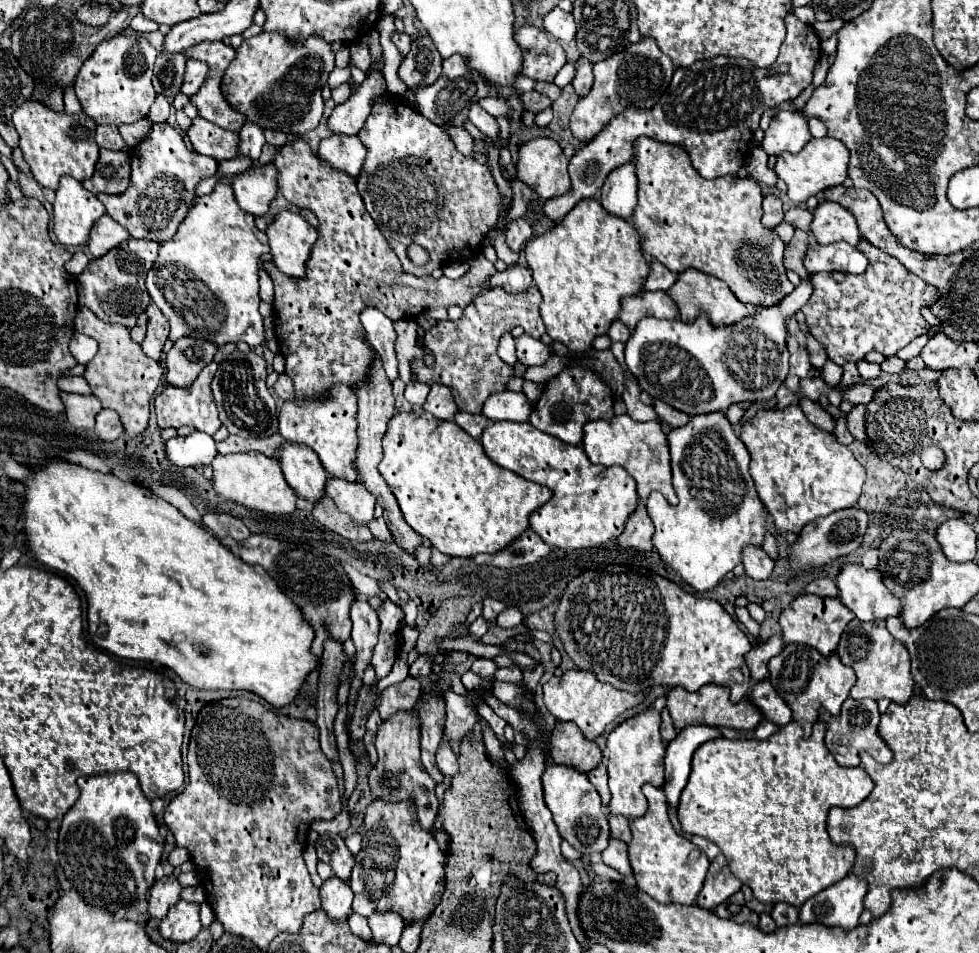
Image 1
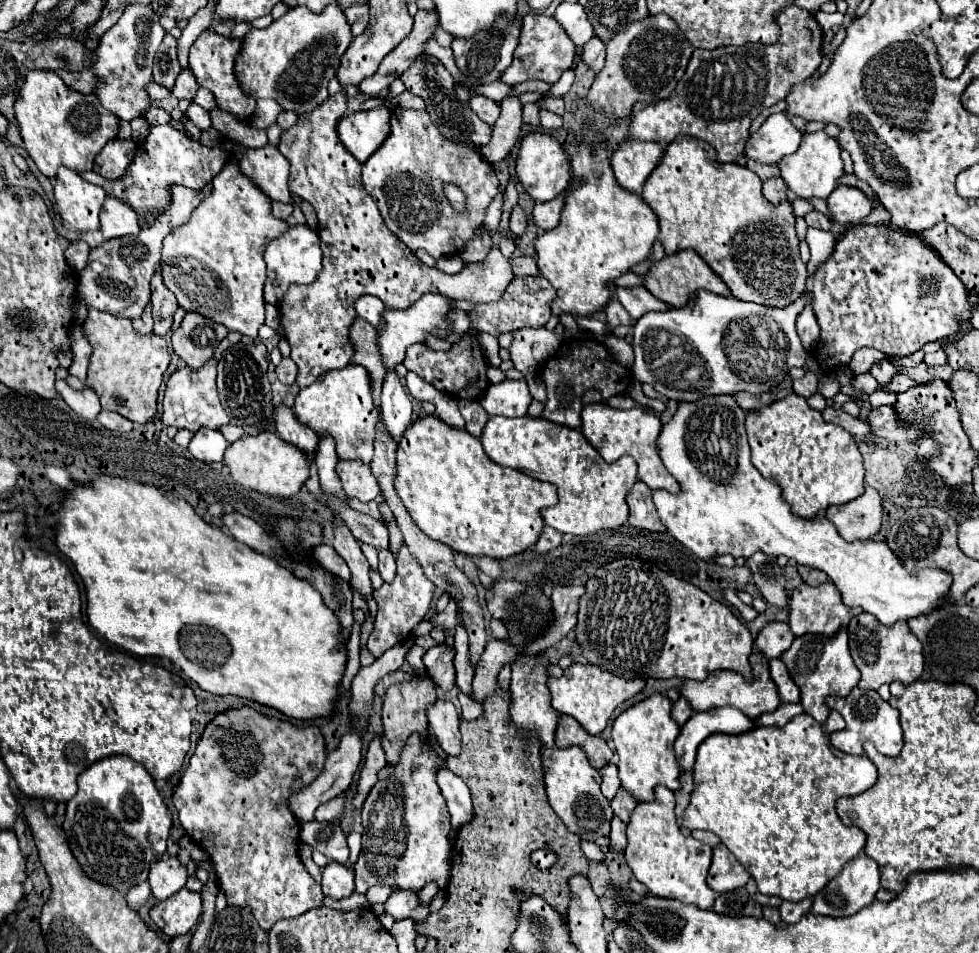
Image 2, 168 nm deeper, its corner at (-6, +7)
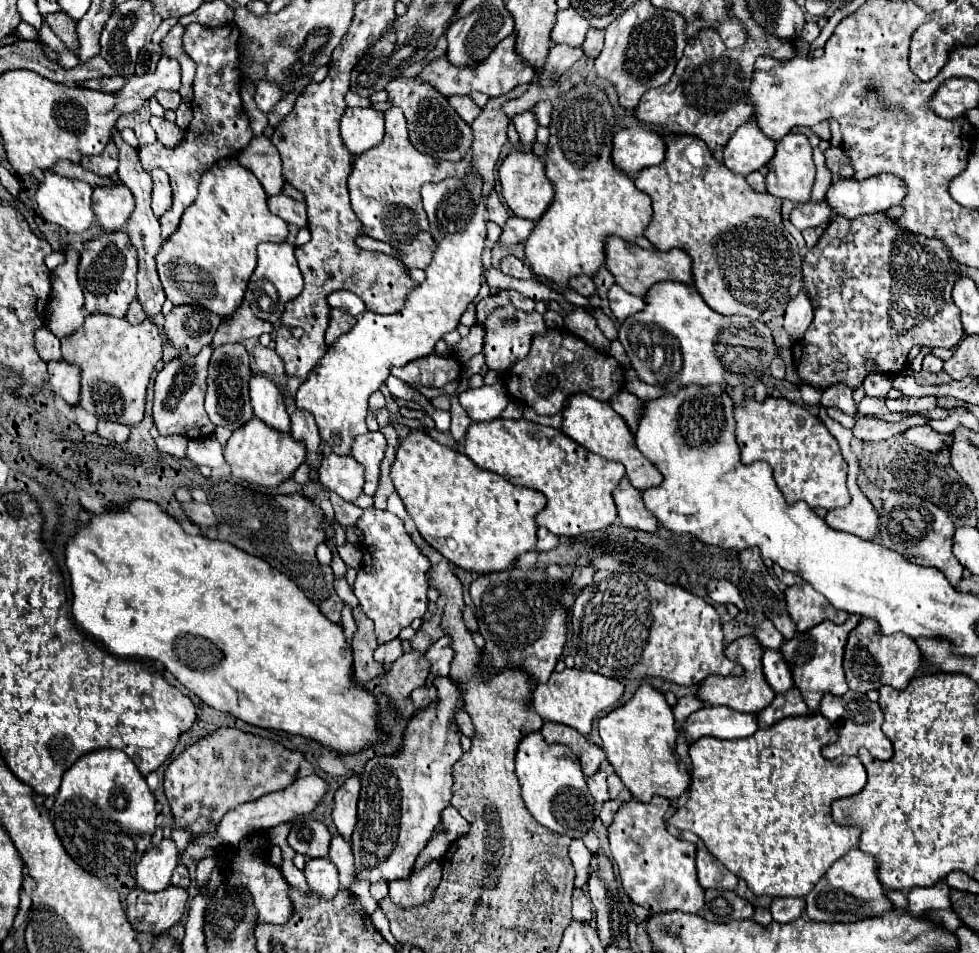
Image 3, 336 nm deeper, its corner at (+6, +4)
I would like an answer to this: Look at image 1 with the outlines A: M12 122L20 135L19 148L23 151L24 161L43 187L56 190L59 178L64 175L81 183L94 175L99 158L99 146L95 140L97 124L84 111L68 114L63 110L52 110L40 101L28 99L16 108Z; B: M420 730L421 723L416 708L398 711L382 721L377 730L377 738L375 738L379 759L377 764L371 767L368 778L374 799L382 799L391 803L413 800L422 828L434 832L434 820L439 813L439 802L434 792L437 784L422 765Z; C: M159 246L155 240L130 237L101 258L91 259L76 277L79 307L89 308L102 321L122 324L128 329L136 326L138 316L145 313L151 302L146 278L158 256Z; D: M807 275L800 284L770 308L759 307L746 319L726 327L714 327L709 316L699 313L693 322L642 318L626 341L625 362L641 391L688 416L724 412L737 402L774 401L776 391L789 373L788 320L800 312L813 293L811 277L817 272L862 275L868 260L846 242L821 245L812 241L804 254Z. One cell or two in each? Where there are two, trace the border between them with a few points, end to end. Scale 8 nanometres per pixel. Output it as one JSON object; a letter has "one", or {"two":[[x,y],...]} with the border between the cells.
{"A":"one","B":"one","C":"one","D":"one"}

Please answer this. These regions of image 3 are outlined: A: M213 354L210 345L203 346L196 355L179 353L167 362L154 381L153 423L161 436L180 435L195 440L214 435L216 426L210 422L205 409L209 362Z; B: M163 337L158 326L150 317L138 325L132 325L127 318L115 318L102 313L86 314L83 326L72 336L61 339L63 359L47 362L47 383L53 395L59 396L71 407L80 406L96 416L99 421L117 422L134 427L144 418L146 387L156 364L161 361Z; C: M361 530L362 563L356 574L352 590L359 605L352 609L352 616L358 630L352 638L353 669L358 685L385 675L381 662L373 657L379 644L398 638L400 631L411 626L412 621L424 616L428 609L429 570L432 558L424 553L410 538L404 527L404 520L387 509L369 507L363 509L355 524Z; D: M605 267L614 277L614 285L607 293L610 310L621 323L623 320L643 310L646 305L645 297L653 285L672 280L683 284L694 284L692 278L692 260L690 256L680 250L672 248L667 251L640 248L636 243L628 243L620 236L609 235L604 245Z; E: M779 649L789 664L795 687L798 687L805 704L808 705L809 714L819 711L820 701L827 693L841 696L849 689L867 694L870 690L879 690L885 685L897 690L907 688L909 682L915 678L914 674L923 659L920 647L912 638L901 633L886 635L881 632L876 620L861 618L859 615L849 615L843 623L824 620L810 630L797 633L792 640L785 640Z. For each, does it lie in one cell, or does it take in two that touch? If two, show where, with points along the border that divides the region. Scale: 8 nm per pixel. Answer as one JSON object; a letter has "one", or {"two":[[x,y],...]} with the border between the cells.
{"A":"one","B":{"two":[[63,359],[65,358],[75,363],[80,368],[79,405]]},"C":{"two":[[358,605],[373,624],[376,640],[379,643]]},"D":{"two":[[614,283],[629,291],[644,298]]},"E":{"two":[[862,618],[849,632],[844,647],[842,667],[849,688]]}}

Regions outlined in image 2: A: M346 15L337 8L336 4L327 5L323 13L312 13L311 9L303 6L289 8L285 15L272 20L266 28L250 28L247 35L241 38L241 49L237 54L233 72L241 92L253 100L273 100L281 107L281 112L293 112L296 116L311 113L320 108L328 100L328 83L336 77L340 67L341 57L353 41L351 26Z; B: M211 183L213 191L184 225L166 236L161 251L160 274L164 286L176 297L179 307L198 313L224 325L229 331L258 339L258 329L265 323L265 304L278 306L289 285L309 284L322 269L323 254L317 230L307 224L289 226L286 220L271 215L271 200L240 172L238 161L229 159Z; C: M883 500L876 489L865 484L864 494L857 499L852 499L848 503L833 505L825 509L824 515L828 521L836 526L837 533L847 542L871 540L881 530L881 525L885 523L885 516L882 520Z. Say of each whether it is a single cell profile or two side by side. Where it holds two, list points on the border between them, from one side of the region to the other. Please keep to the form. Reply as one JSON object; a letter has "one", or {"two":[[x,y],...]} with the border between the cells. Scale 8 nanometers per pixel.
{"A":"one","B":{"two":[[288,225],[263,250],[262,258],[266,266],[263,285],[265,303]]},"C":"one"}

